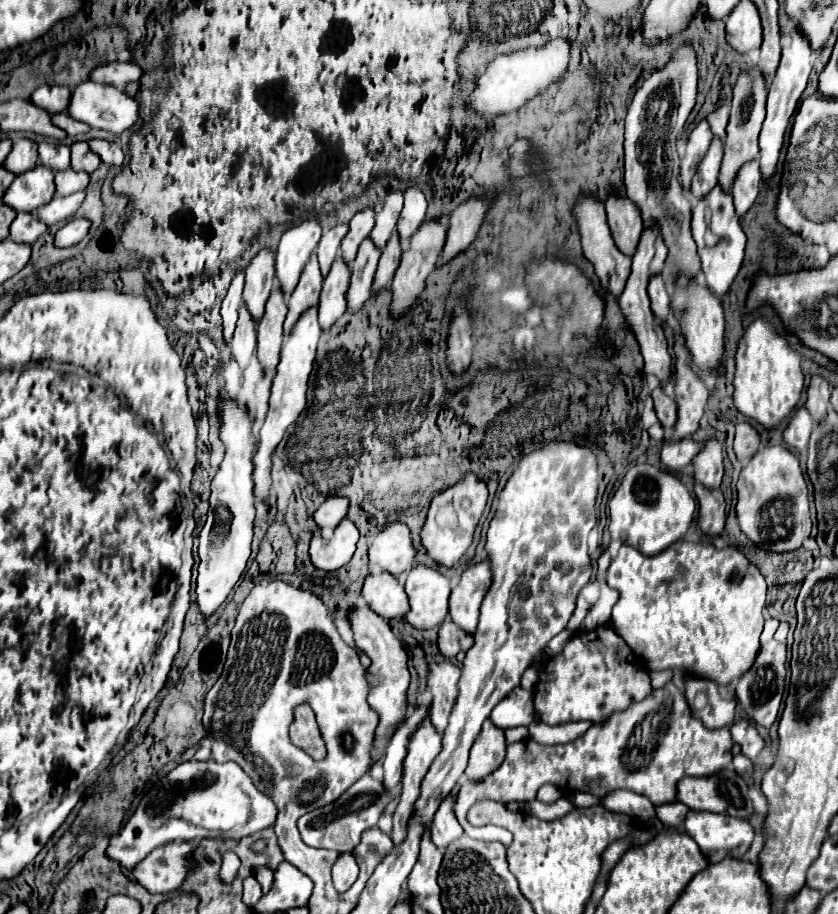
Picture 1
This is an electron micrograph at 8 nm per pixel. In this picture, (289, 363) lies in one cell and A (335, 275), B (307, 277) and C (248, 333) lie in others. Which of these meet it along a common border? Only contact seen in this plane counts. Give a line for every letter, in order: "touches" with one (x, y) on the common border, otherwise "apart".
A: touches (318, 319)
B: touches (298, 318)
C: apart

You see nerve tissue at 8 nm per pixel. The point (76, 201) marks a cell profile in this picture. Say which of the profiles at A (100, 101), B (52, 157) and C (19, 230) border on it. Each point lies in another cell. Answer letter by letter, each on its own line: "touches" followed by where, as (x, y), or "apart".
A: apart
B: apart
C: touches (40, 219)

